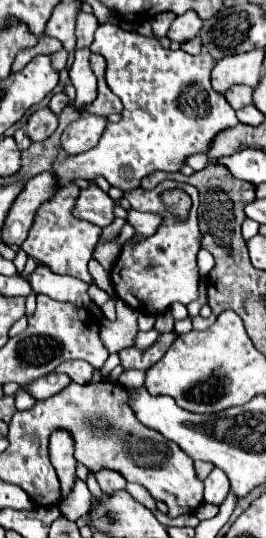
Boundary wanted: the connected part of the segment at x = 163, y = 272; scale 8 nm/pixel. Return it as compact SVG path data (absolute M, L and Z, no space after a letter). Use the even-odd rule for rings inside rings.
M173 180L161 182L155 190L143 190L139 188L139 194L125 194L125 198L131 202L133 210L147 210L157 212L163 216L163 224L157 228L157 232L149 238L145 238L139 244L125 244L115 266L111 268L111 280L115 286L115 294L130 307L141 310L145 314L159 315L165 312L173 302L193 302L199 298L199 272L197 272L197 252L201 248L201 232L197 226L197 206L199 206L199 192L191 184L179 184ZM165 190L185 190L193 206L189 210L187 220L177 220L169 210L165 210L165 204L161 202L161 194Z

